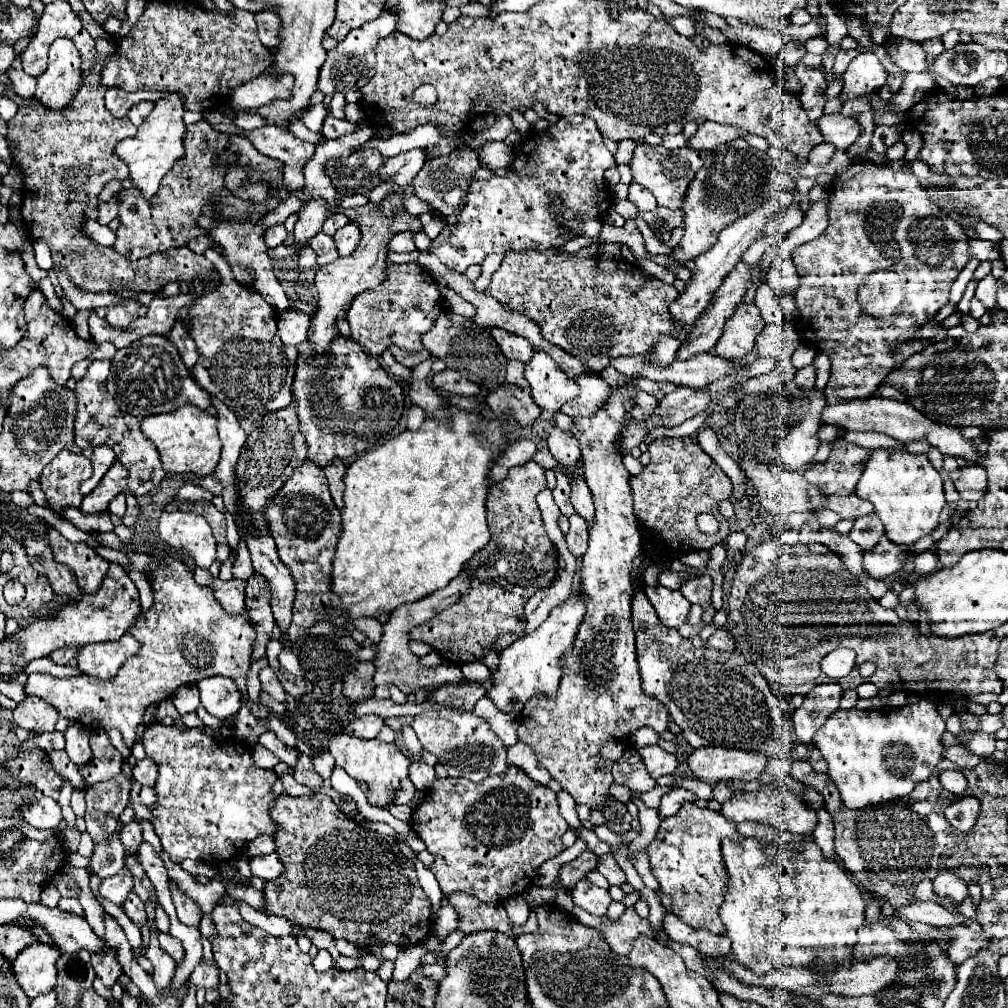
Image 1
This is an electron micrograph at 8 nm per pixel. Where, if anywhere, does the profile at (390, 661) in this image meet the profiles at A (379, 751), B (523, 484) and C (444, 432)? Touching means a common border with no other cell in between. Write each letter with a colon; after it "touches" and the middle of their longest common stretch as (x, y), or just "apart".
A: apart
B: touches (446, 607)
C: touches (430, 593)

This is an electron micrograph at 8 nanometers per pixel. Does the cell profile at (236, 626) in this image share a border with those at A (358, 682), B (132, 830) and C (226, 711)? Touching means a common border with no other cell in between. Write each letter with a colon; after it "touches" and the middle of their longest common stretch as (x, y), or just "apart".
A: apart
B: apart
C: touches (222, 676)

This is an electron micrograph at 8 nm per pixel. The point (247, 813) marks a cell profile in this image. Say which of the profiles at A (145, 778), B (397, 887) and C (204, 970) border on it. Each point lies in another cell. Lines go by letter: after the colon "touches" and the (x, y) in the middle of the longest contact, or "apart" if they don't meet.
A: touches (157, 769)
B: touches (272, 819)
C: apart

